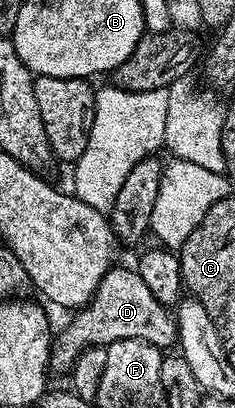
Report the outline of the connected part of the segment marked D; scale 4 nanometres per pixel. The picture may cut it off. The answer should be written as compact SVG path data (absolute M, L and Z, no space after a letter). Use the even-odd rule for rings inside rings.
M112 266L106 277L102 277L89 303L73 315L76 316L65 325L64 332L55 336L50 360L53 372L71 372L76 358L88 347L108 347L127 338L143 339L150 346L161 349L168 349L171 343L173 346L177 342L175 314L162 301L158 301L154 293L150 293L146 281L142 281L131 266Z

